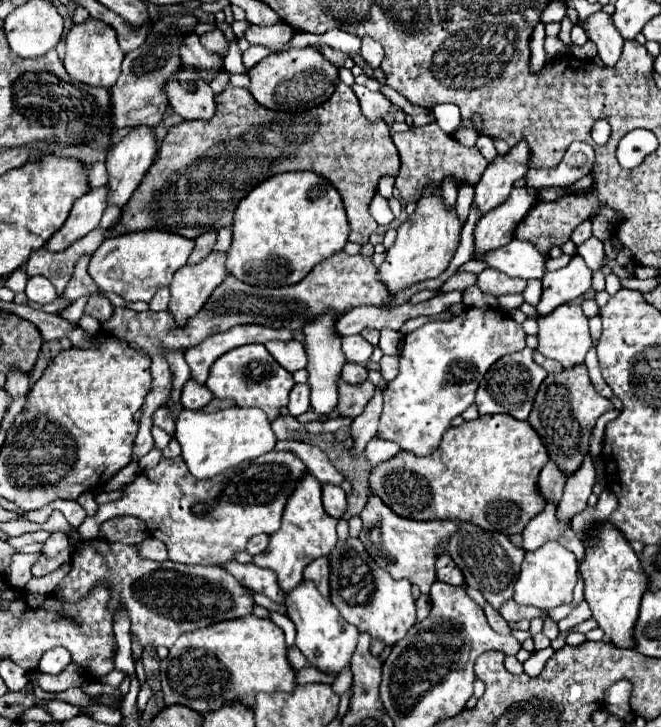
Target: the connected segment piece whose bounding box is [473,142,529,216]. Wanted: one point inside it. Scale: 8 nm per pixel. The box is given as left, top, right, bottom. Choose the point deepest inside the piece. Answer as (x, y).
(495, 185)

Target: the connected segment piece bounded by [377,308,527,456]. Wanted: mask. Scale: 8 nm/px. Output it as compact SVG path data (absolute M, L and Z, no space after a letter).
M465 308L463 314L451 320L429 322L407 334L399 374L383 392L385 404L377 436L417 456L431 454L439 446L451 418L473 404L477 386L491 364L505 354L523 350L525 338L521 324L495 308Z

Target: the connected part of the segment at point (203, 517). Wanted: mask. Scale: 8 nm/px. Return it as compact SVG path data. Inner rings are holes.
M269 452L253 462L243 462L237 468L229 468L211 480L197 480L189 474L182 457L162 457L155 468L141 472L141 478L127 484L117 502L101 504L95 516L87 516L75 500L55 500L39 514L29 512L27 518L45 522L45 516L49 516L53 510L61 510L71 524L71 546L77 546L81 538L97 538L99 526L105 520L125 514L137 516L147 524L149 534L167 546L169 560L183 564L223 566L235 560L235 554L243 552L253 536L273 534L279 528L283 508L303 472L305 464L293 452Z

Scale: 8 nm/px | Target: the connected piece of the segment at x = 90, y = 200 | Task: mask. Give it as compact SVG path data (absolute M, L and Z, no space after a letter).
M103 186L97 190L89 190L85 196L81 196L73 204L73 210L71 210L67 222L63 224L63 228L57 234L53 234L53 238L47 242L47 250L63 252L73 242L77 242L79 238L89 234L93 228L97 228L99 220L103 216L103 210L105 210L105 194L107 192L109 190Z

